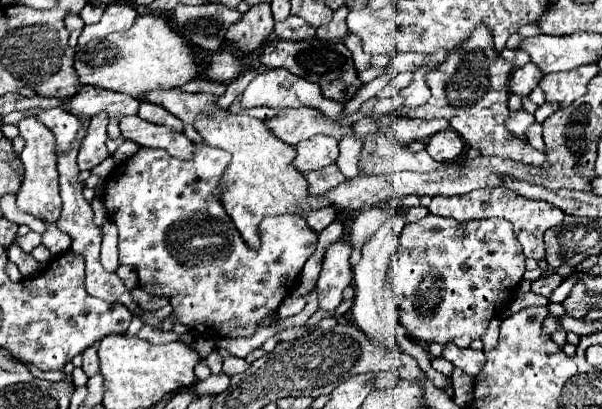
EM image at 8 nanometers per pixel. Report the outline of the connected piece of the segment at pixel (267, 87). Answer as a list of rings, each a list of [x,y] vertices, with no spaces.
[[[273,68],[273,70],[263,70],[259,72],[247,86],[247,90],[241,96],[241,108],[253,108],[253,106],[279,106],[279,108],[295,108],[295,106],[311,106],[321,110],[325,116],[339,120],[343,114],[343,104],[335,102],[335,100],[327,100],[323,98],[321,90],[317,84],[307,82],[291,72],[287,72],[285,68]]]

